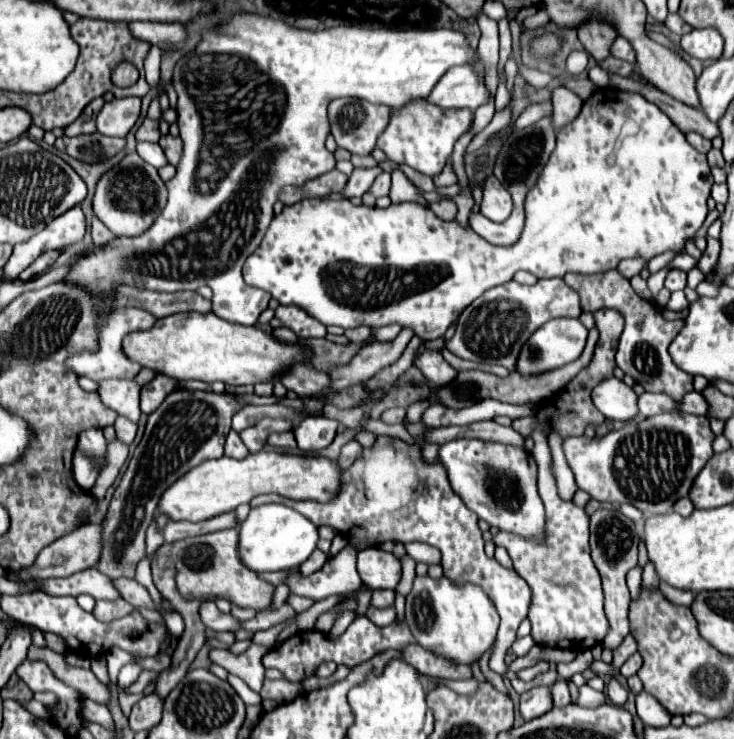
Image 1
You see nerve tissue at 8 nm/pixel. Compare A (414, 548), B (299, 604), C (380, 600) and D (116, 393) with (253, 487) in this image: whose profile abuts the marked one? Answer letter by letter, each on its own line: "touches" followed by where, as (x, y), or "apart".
A: apart
B: apart
C: apart
D: apart

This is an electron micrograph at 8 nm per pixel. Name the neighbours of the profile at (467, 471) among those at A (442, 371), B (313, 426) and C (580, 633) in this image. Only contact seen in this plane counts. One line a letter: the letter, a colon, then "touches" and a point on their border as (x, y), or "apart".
A: apart
B: apart
C: touches (543, 505)

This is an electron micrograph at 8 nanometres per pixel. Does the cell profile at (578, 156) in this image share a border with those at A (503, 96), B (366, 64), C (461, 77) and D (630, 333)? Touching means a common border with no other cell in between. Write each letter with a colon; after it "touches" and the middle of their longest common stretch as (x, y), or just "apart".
A: apart
B: touches (247, 258)
C: apart
D: touches (589, 274)

